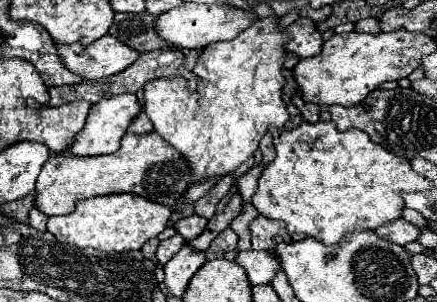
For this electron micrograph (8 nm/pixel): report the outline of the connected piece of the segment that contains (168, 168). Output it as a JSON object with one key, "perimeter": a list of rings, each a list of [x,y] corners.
{"perimeter":[[[151,132],[149,136],[125,134],[121,146],[113,154],[105,156],[73,156],[73,154],[51,154],[43,164],[37,186],[35,186],[35,208],[45,216],[71,214],[75,204],[85,198],[123,194],[131,192],[151,202],[165,206],[175,204],[189,188],[189,166],[165,140]]]}

